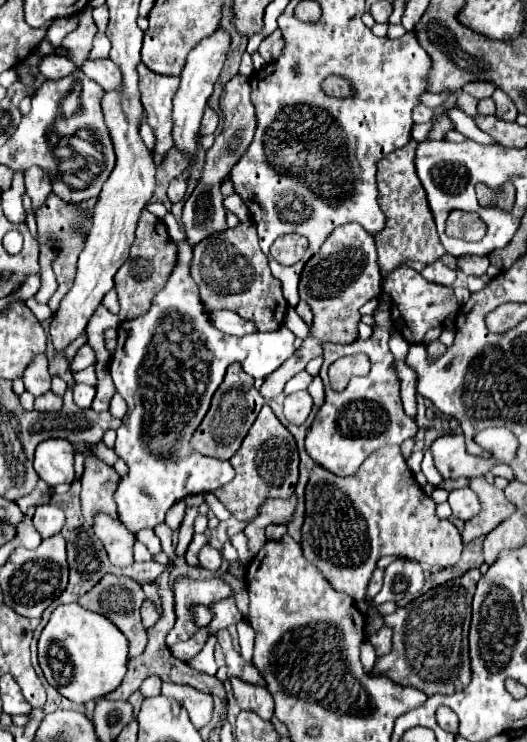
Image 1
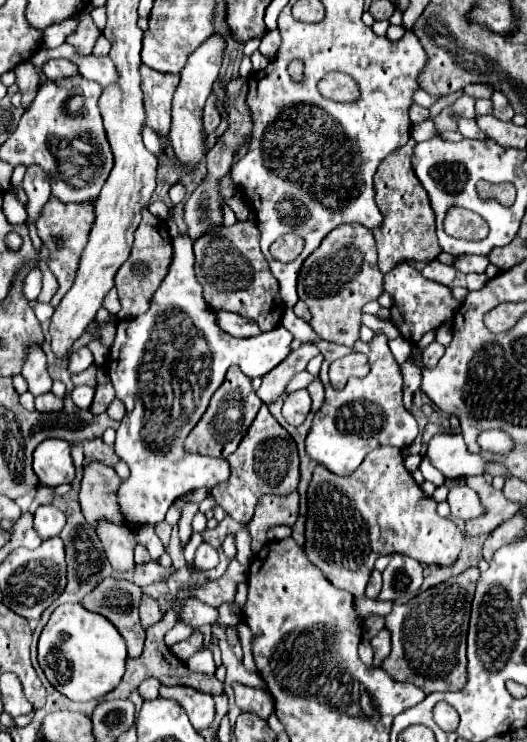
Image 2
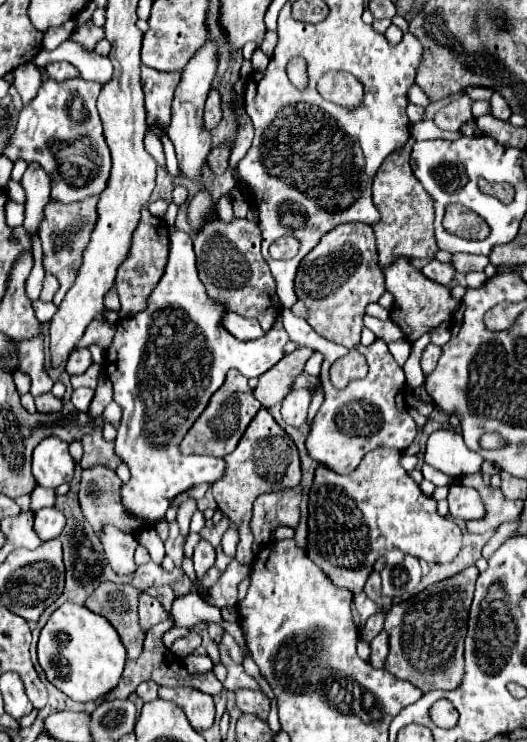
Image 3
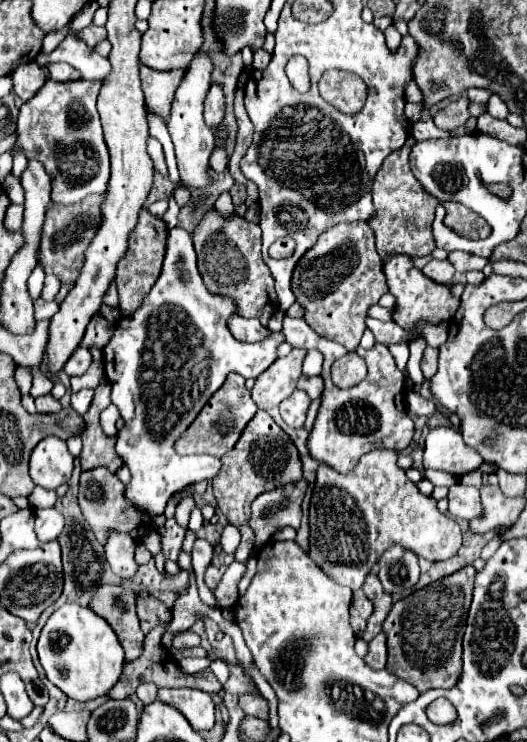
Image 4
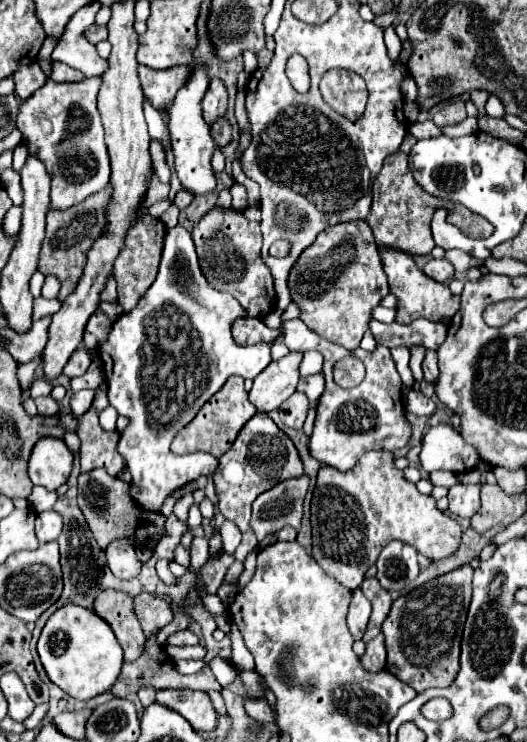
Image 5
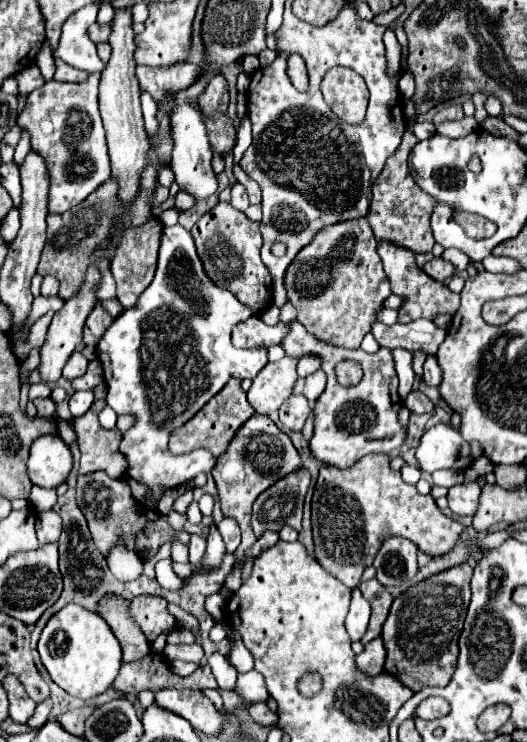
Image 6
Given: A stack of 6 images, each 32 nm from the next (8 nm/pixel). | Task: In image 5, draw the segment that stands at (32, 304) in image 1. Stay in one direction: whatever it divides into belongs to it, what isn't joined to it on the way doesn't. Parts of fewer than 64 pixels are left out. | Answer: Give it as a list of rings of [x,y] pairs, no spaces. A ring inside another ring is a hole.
[[[36,298],[34,300],[34,312],[32,312],[32,320],[38,320],[42,316],[48,316],[52,312],[56,312],[58,308],[62,306],[62,302],[58,298],[52,298],[52,300],[46,300],[46,298]]]

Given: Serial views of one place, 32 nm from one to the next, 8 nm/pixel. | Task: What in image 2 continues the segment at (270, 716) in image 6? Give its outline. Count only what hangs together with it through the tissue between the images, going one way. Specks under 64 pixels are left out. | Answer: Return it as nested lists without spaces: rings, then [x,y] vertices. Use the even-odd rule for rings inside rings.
[[[234,684],[234,694],[236,694],[236,706],[242,712],[252,712],[260,718],[268,718],[274,708],[272,696],[266,690],[256,690],[242,684]]]

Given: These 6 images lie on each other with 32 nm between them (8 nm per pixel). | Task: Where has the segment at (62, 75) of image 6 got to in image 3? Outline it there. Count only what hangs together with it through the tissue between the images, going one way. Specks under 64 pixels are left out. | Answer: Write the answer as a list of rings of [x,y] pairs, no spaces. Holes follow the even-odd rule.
[[[64,62],[48,64],[46,66],[46,74],[48,74],[48,78],[52,78],[56,82],[62,82],[62,80],[68,80],[68,78],[78,78],[80,76],[80,72],[76,72],[76,68],[72,68],[72,64],[64,64]]]

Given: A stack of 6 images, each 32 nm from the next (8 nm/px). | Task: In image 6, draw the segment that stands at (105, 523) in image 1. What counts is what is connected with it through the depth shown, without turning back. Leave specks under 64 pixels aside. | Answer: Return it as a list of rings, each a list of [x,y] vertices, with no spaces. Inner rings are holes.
[[[112,548],[108,554],[108,568],[120,582],[132,582],[142,574],[142,560],[128,552],[128,548]]]

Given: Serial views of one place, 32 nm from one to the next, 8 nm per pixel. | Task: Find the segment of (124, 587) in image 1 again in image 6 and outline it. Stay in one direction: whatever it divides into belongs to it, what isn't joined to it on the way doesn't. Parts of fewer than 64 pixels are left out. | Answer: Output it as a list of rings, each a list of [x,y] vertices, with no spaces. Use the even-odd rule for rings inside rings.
[[[106,596],[104,602],[100,602],[100,616],[118,636],[124,652],[124,662],[136,662],[148,656],[150,644],[142,636],[140,628],[136,628],[134,620],[128,616],[128,604],[124,604],[124,600],[116,600],[116,596]]]

